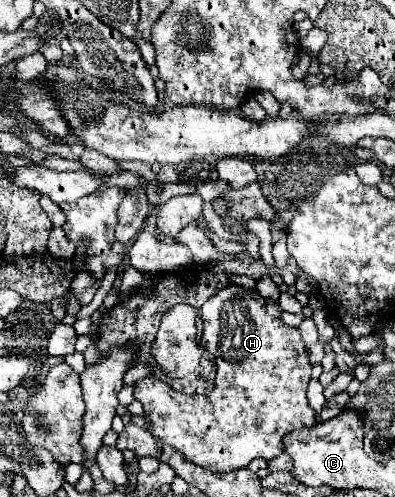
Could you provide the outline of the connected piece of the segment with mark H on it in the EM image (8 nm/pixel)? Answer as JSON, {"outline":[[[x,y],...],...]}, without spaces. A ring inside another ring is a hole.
{"outline":[[[237,284],[219,290],[215,296],[211,296],[203,304],[203,348],[215,356],[215,364],[217,364],[217,388],[213,388],[209,394],[189,396],[189,394],[173,390],[167,382],[159,380],[159,378],[143,378],[143,380],[135,382],[135,398],[143,404],[145,414],[143,416],[133,416],[133,422],[137,426],[149,430],[153,434],[153,438],[159,438],[161,442],[177,448],[187,460],[195,462],[197,466],[201,466],[205,470],[211,470],[211,472],[233,472],[233,470],[239,470],[239,468],[247,468],[249,462],[255,460],[255,458],[267,458],[267,460],[277,458],[283,452],[283,438],[285,438],[285,434],[289,434],[293,430],[303,430],[303,428],[315,426],[315,412],[313,412],[313,408],[307,402],[307,386],[309,386],[309,380],[311,380],[311,362],[309,362],[309,356],[307,356],[307,348],[305,348],[303,340],[301,340],[299,330],[287,326],[281,320],[281,312],[279,312],[279,308],[271,300],[263,298],[259,292],[249,292],[249,290],[245,290],[245,288],[237,286]]]}

